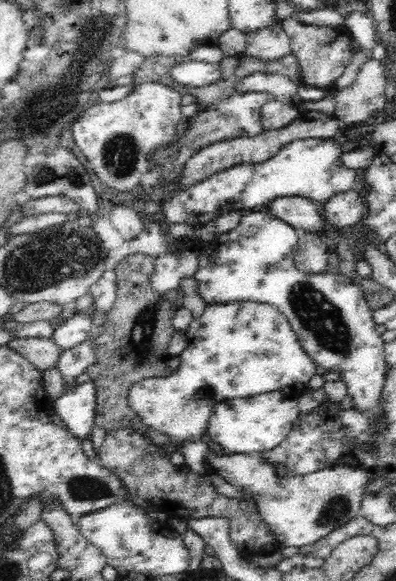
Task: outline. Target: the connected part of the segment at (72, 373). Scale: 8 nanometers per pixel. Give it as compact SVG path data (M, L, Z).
M92 339L72 349L62 352L57 363L58 372L62 376L62 394L79 387L78 377L87 373L87 367L96 359Z

